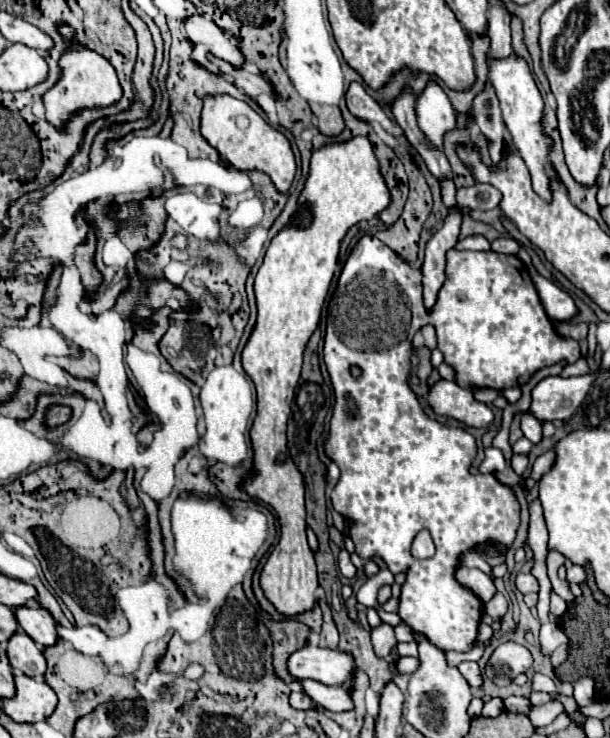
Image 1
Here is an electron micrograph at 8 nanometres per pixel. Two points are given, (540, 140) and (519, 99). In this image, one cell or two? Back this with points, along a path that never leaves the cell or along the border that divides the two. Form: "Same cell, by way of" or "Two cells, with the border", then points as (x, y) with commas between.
Same cell, by way of (533, 134)

